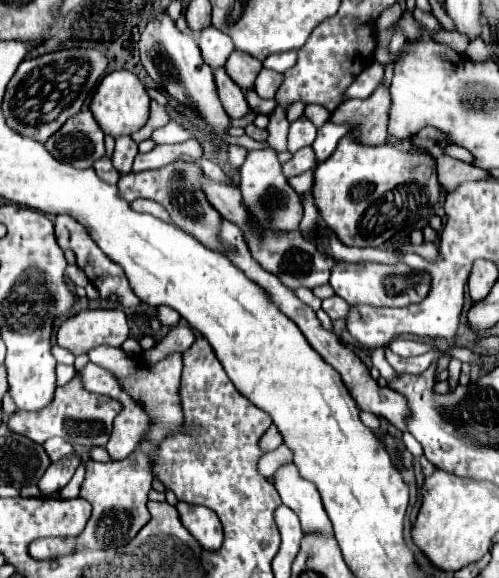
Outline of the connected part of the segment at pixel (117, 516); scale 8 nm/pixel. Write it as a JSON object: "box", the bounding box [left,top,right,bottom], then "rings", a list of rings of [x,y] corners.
{"box":[30,450,152,560],"rings":[[[146,450],[134,452],[122,462],[86,462],[86,478],[80,488],[80,496],[90,500],[92,504],[92,518],[88,520],[84,532],[78,538],[64,540],[64,538],[40,538],[30,544],[30,556],[36,560],[60,556],[64,552],[72,552],[76,548],[118,548],[130,542],[138,530],[150,520],[150,512],[146,508],[148,494],[152,490],[152,474],[148,468]]]}

